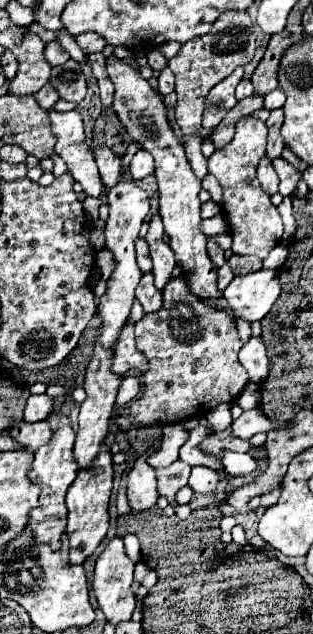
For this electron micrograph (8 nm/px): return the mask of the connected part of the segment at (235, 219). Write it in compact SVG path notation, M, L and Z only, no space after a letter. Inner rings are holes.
M253 114L241 116L235 124L235 134L233 140L217 148L209 156L207 170L213 174L221 188L223 188L223 204L221 204L221 214L229 222L229 234L233 238L233 254L253 254L259 256L261 260L267 258L273 246L279 244L281 234L283 234L283 222L279 210L271 204L269 194L263 192L257 180L257 164L265 156L265 142L267 142L267 126L265 122L257 120Z

